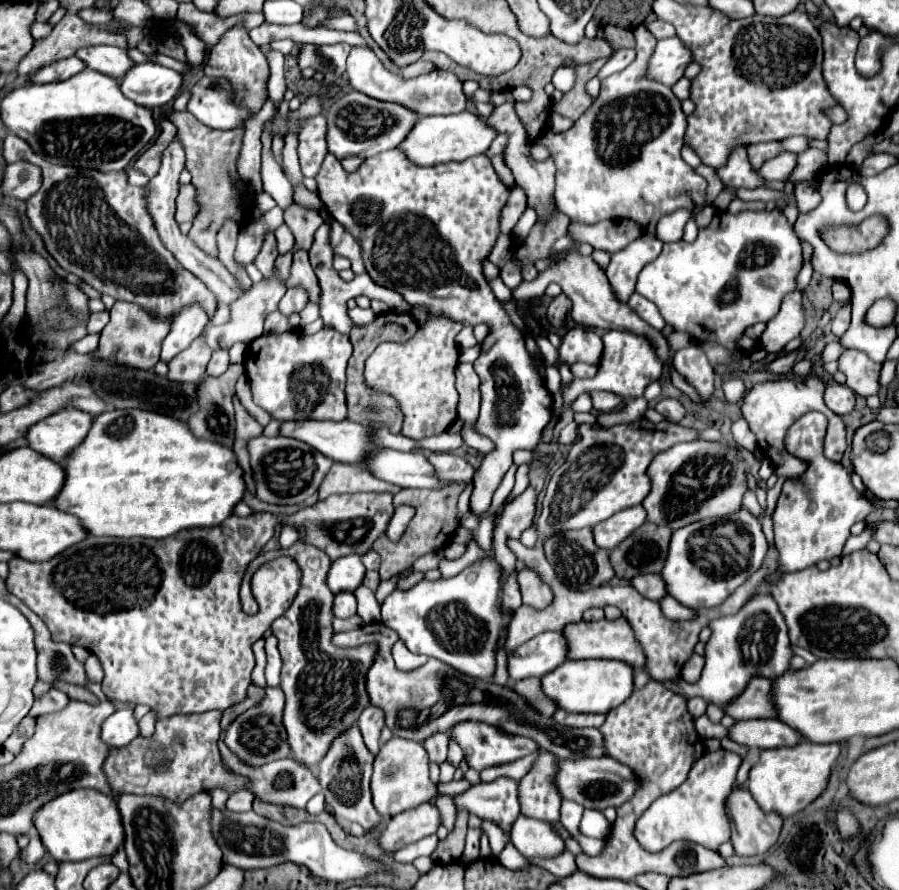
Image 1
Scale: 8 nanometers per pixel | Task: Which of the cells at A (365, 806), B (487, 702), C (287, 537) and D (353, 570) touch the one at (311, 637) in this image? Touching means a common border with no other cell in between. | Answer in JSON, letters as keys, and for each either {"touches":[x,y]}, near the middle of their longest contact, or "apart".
{"A":{"touches":[331,744]},"B":{"touches":[370,665]},"C":{"touches":[290,545]},"D":{"touches":[327,582]}}

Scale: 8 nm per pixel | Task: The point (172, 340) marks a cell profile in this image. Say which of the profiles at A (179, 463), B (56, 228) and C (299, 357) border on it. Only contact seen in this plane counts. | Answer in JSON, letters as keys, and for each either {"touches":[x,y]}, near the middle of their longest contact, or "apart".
{"A":"apart","B":{"touches":[200,306]},"C":"apart"}

